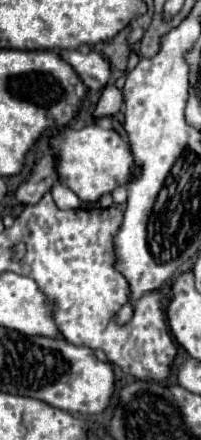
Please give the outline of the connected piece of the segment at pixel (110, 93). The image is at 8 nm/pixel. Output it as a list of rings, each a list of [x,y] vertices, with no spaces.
[[[107,85],[99,97],[97,109],[95,109],[95,117],[109,117],[115,115],[123,105],[123,95],[115,85]]]

